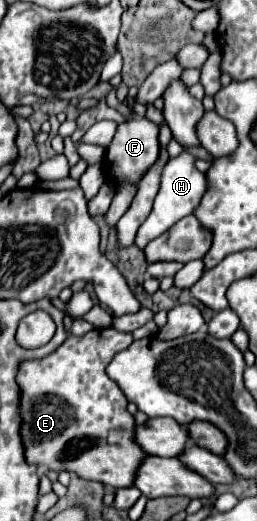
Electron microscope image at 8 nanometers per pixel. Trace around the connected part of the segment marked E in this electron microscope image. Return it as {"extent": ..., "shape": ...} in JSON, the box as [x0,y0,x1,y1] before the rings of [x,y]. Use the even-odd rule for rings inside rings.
{"extent":[19,327,145,489],"shape":[[[113,327],[91,329],[81,337],[69,333],[55,353],[19,365],[19,433],[29,465],[45,465],[57,473],[69,471],[115,489],[131,487],[135,465],[145,453],[133,441],[135,421],[127,411],[127,399],[105,373],[111,359],[131,343],[131,333]]]}

